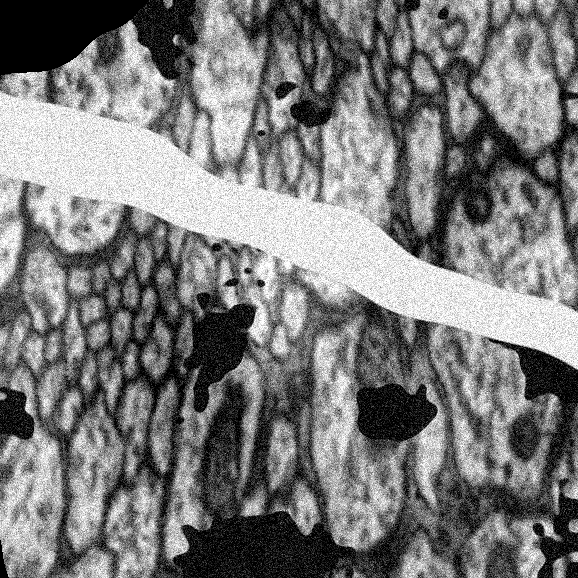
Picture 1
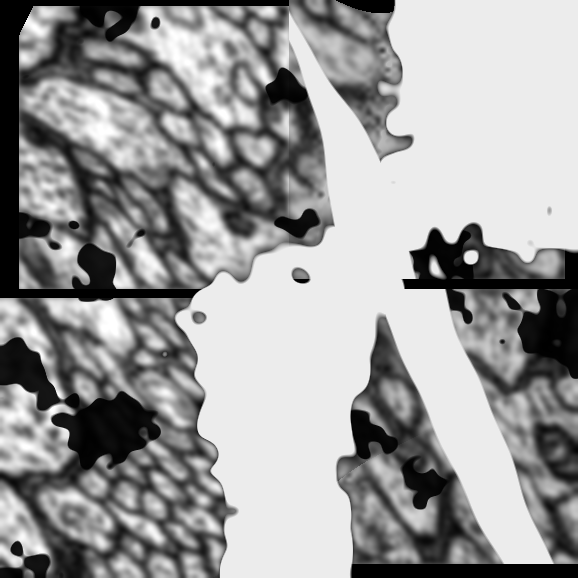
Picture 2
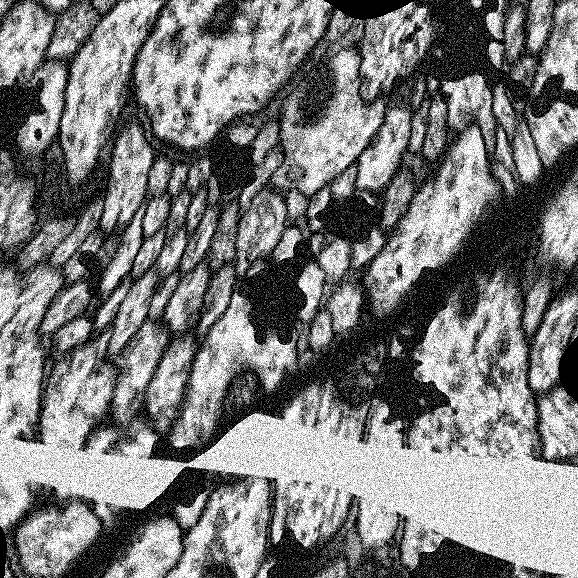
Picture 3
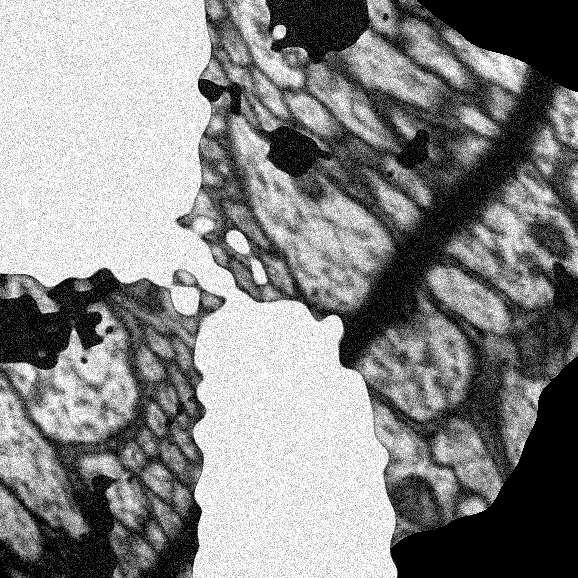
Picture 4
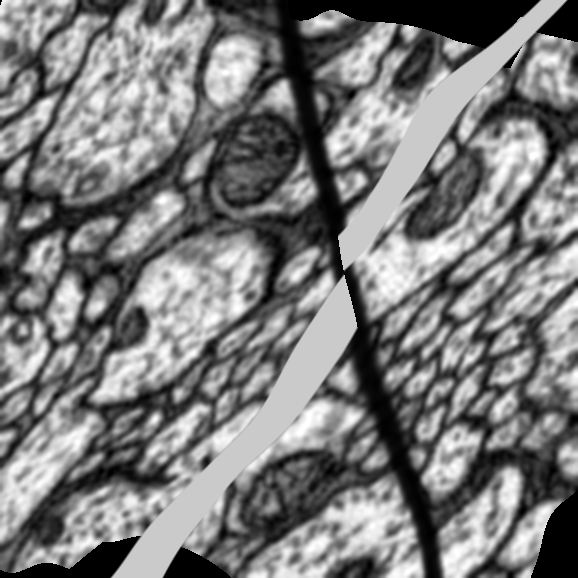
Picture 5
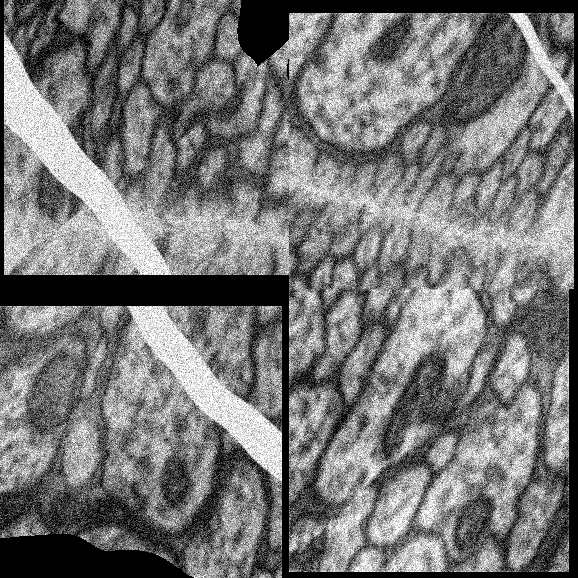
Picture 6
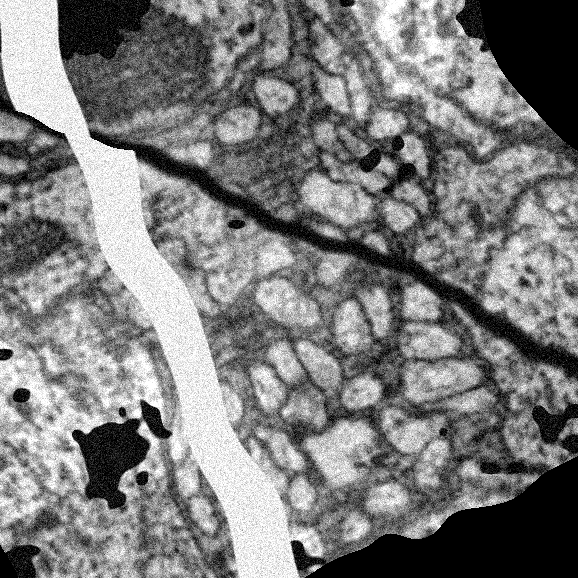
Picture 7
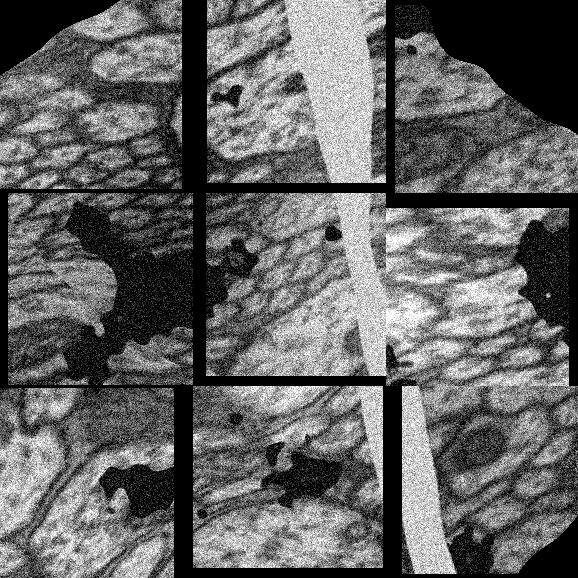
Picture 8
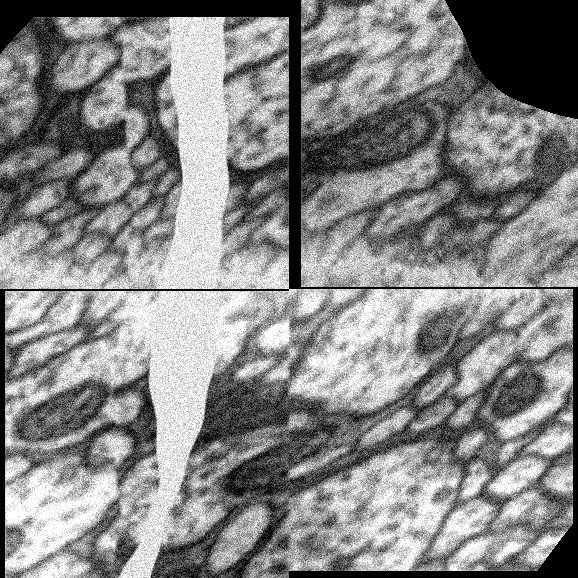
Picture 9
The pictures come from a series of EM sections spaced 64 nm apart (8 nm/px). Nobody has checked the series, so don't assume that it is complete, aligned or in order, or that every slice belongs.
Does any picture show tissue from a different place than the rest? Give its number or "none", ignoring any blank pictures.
7

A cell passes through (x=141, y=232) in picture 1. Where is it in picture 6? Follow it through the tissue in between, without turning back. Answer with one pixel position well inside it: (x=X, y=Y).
(x=414, y=140)

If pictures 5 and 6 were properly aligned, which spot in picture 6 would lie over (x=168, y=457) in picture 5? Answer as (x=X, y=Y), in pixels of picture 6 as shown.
(x=568, y=69)

